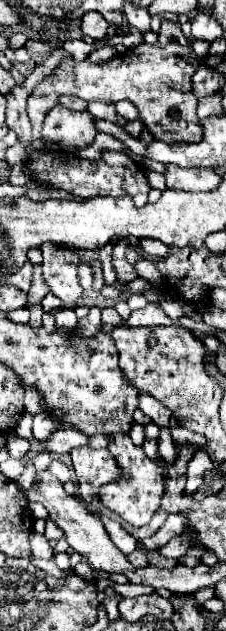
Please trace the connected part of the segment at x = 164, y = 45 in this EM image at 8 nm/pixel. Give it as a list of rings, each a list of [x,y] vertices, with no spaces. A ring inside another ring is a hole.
[[[162,20],[158,40],[152,45],[143,42],[127,50],[125,54],[117,54],[115,58],[101,64],[63,58],[61,64],[49,76],[43,78],[43,82],[33,90],[27,100],[27,112],[33,124],[35,140],[41,138],[41,124],[45,114],[65,94],[73,94],[83,100],[99,100],[105,104],[129,100],[137,106],[141,120],[145,122],[155,140],[167,144],[201,140],[201,124],[195,116],[197,98],[191,92],[191,80],[199,65],[199,59],[191,53],[189,41],[182,33],[179,23]],[[181,74],[187,74],[185,82],[179,80]]]

